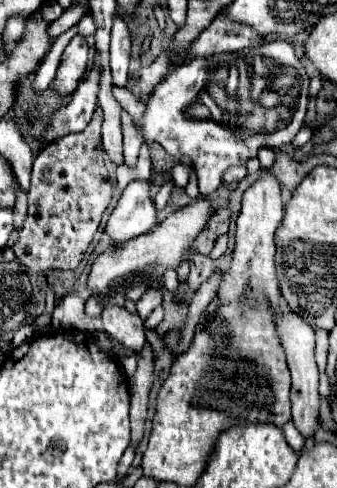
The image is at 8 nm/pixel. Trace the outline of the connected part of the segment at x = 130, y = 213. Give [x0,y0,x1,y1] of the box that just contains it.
[104,180,156,244]

